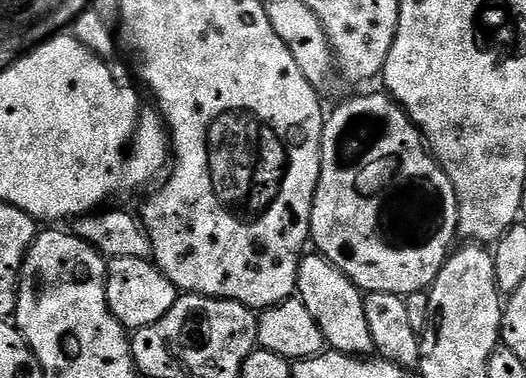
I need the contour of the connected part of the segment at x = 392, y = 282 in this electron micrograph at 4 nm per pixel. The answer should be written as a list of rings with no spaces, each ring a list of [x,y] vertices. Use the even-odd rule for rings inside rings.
[[[387,93],[380,95],[356,95],[353,99],[348,99],[345,103],[340,103],[336,108],[327,112],[324,128],[322,129],[322,145],[320,146],[320,176],[318,177],[318,189],[314,193],[314,205],[312,206],[312,234],[311,242],[316,243],[315,250],[323,255],[325,259],[331,261],[354,286],[360,288],[364,293],[390,293],[405,297],[410,294],[418,294],[425,289],[431,288],[432,282],[438,277],[442,265],[448,260],[450,252],[453,250],[454,242],[452,238],[457,238],[458,232],[458,207],[456,205],[456,194],[454,187],[450,185],[450,177],[436,158],[430,154],[424,136],[404,108]]]

